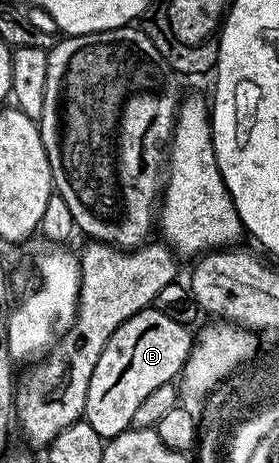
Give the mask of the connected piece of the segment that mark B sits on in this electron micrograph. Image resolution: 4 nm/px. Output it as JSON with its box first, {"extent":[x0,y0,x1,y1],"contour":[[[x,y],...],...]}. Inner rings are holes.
{"extent":[83,310,195,438],"contour":[[[146,310],[137,312],[131,318],[127,318],[127,322],[123,322],[119,326],[119,330],[115,330],[115,334],[111,334],[111,338],[107,342],[107,346],[103,346],[103,354],[99,354],[99,362],[95,362],[95,374],[91,374],[91,386],[87,386],[87,402],[85,403],[85,414],[83,419],[91,426],[91,430],[95,430],[95,434],[99,434],[103,438],[112,438],[118,436],[120,432],[126,431],[132,425],[135,418],[135,410],[143,402],[143,398],[147,398],[147,394],[151,394],[151,390],[155,390],[155,386],[163,386],[170,382],[176,381],[181,375],[181,369],[184,368],[186,362],[195,348],[194,333],[189,333],[190,329],[186,325],[175,322],[175,318],[171,318],[165,311]]]}

